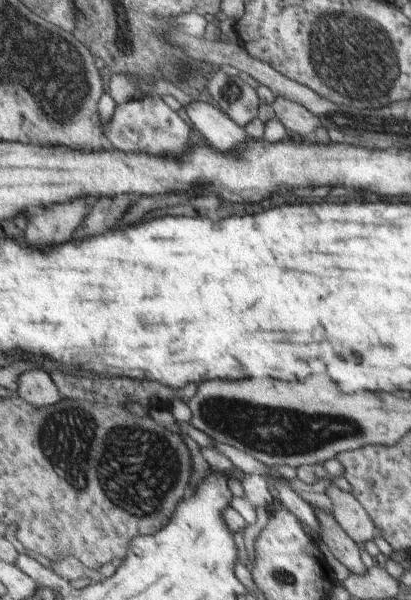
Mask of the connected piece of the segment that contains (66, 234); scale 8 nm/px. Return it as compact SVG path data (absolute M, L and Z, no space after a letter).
M80 199L70 205L56 205L46 213L32 215L32 225L28 229L28 241L34 247L54 247L60 243L70 243L84 221L88 201Z

